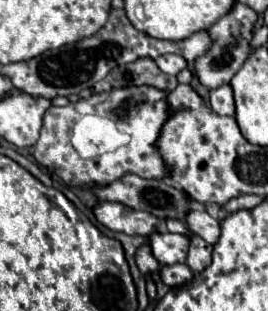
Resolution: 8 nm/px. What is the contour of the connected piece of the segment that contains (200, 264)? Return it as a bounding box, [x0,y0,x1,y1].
[187,235,213,273]

